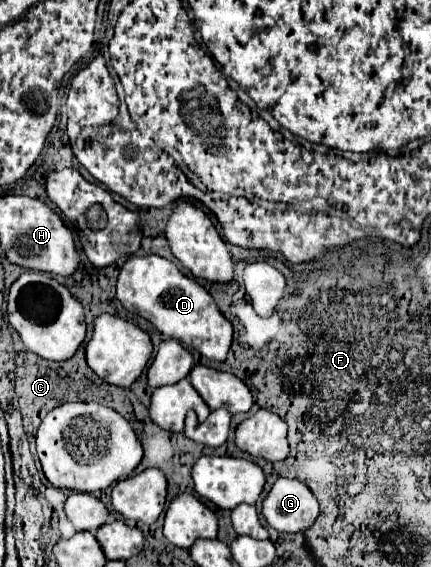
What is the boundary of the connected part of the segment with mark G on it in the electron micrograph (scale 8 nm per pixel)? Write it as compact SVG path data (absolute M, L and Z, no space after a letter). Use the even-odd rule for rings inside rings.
M280 476L262 502L262 514L278 532L304 532L318 518L318 500L300 480Z

